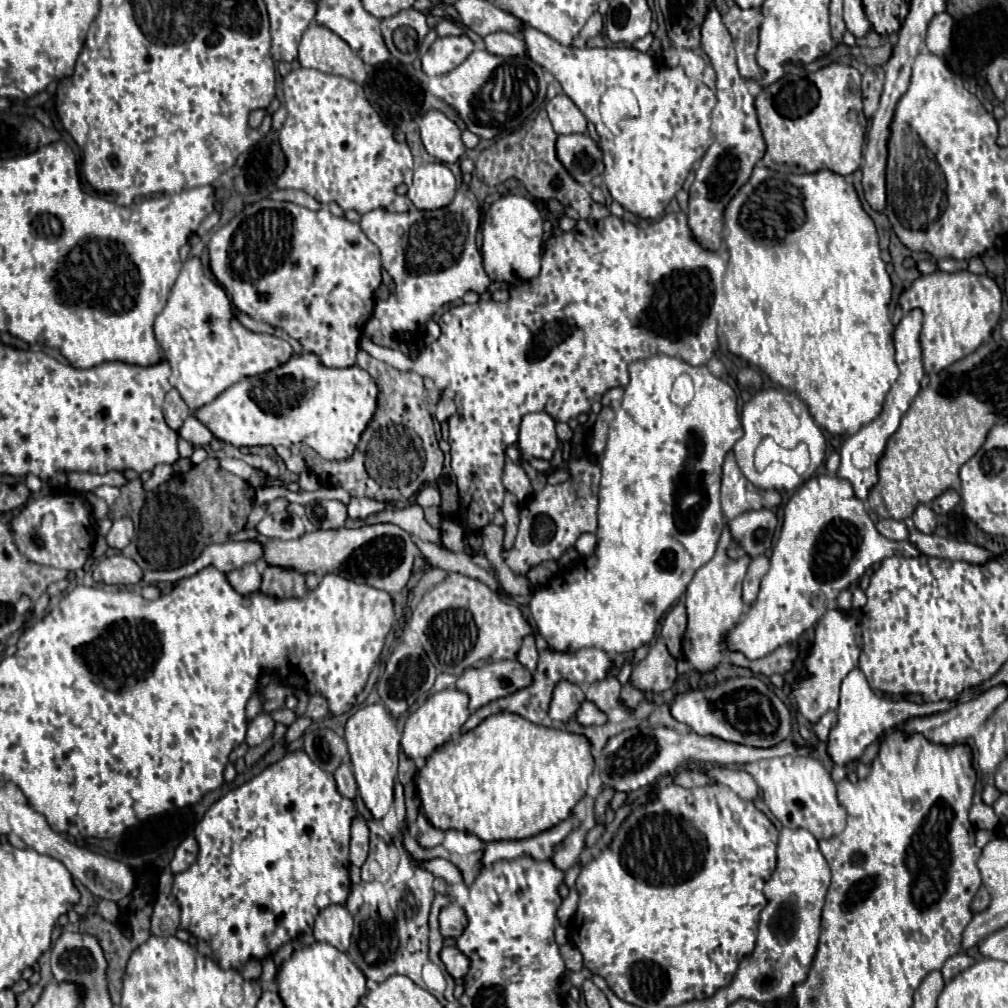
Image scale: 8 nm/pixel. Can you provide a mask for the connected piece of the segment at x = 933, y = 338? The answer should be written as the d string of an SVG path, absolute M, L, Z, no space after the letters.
M936 271L918 277L910 289L900 295L900 307L908 313L914 307L924 311L922 327L922 355L926 373L940 373L954 361L974 353L978 345L992 333L1000 321L1002 291L990 275L974 275L970 271L944 273Z

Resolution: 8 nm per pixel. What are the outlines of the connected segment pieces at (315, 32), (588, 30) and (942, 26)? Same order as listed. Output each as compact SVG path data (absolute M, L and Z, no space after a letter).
M312 23L302 41L300 41L298 61L302 67L312 67L322 73L342 75L356 83L366 81L366 65L362 59L348 47L344 39L340 39L330 29Z
M594 13L594 15L586 21L586 25L582 27L582 31L578 33L578 37L576 37L576 45L578 45L578 47L580 47L580 45L586 45L586 41L588 41L590 37L601 34L601 32L602 15L600 15L600 13Z
M938 13L930 25L926 35L926 47L930 53L943 57L952 44L954 19L950 13Z

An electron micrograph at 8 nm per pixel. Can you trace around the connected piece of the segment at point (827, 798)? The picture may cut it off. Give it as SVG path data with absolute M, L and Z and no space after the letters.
M784 755L748 763L742 769L756 779L758 787L764 791L766 805L784 827L808 829L818 839L836 835L844 829L846 813L836 799L836 785L818 759L810 755Z

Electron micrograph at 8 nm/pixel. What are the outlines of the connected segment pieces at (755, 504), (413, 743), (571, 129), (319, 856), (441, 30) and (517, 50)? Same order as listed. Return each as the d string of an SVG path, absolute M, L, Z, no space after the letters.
M730 451L724 459L722 473L722 511L726 519L734 519L750 509L762 509L762 491L742 475Z
M442 689L434 695L430 695L414 713L408 715L404 731L402 731L402 741L400 741L402 751L410 759L432 755L434 749L442 747L446 743L446 739L450 739L454 733L460 731L460 727L466 723L468 717L470 717L470 711L468 711L466 693L456 691L456 689Z
M556 95L550 99L546 103L546 111L558 135L586 133L586 117L566 95Z
M292 751L292 753L284 755L278 763L266 767L252 781L248 781L242 787L220 797L206 811L202 821L196 825L196 841L200 845L198 859L184 873L178 873L174 877L174 885L172 885L172 895L180 901L180 909L182 909L180 927L190 931L198 939L204 939L212 947L214 959L218 961L218 965L222 969L242 969L242 965L248 959L264 959L264 957L272 955L286 941L292 941L302 933L310 933L312 925L314 925L314 917L318 915L318 911L322 907L326 907L330 903L338 903L338 905L346 903L346 897L348 897L348 891L350 891L348 845L350 845L350 825L352 825L354 815L356 815L354 803L338 793L332 773L326 773L320 767L316 767L304 751Z
M446 19L436 27L436 31L438 31L438 35L440 35L440 37L446 37L448 35L459 36L464 34L462 28L454 25L454 23L450 23L450 21L446 21Z
M492 33L488 37L484 37L486 49L494 55L500 57L516 57L516 55L526 55L524 49L524 41L520 41L518 35L510 35L510 33Z

